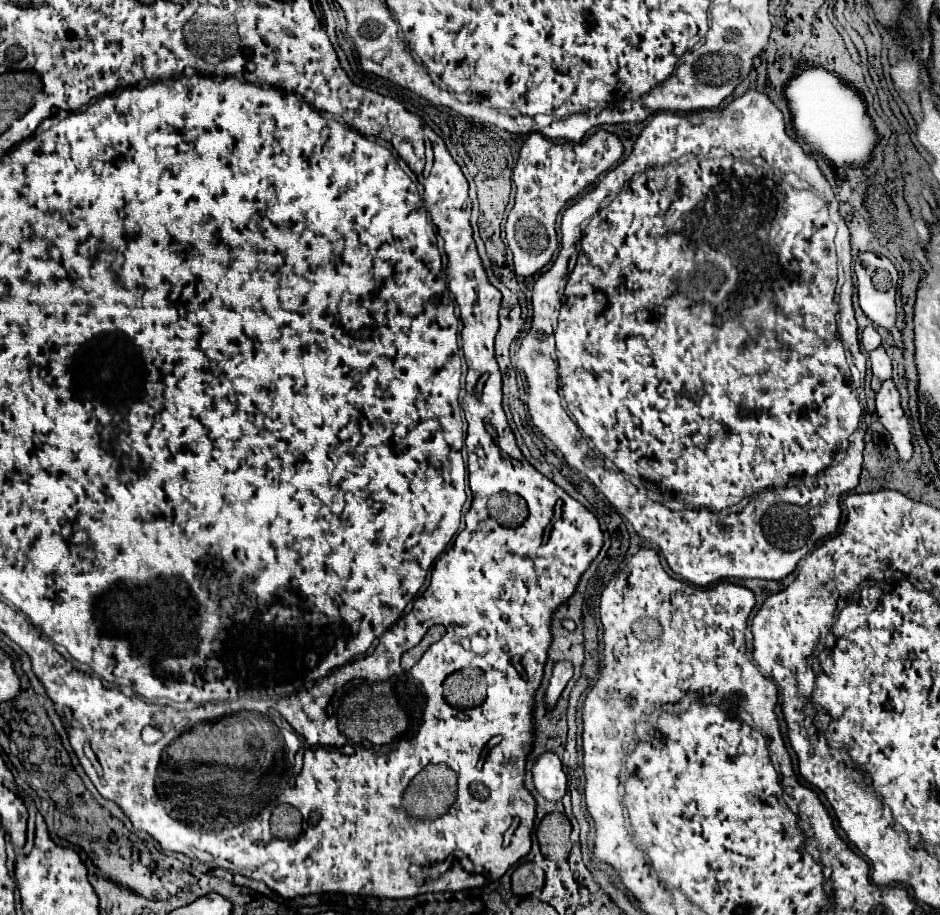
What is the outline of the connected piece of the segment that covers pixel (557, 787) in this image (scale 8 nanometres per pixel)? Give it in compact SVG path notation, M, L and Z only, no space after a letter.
M545 752L533 766L533 782L537 792L547 800L561 800L565 796L565 772L561 760L553 752Z

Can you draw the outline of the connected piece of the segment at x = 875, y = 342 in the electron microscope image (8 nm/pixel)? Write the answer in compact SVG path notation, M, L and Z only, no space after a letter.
M867 326L863 330L863 334L861 334L861 342L863 342L865 350L871 352L871 350L875 350L875 348L881 346L881 336L879 336L879 332L873 326Z

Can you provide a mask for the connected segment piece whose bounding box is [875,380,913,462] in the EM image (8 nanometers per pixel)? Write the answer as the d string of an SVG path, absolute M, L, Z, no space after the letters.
M885 380L881 384L881 390L875 396L875 404L879 422L889 430L901 460L907 462L913 456L913 430L909 418L905 416L905 410L901 408L901 398L893 380Z

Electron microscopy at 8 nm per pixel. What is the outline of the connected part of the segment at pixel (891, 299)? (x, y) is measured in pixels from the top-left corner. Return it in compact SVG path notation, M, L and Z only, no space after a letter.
M863 252L857 256L855 262L855 276L857 276L857 290L859 290L859 304L869 320L877 326L891 330L897 320L897 284L899 272L885 256Z

